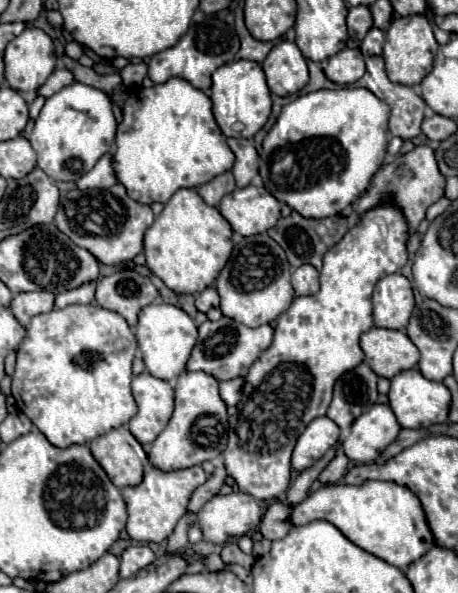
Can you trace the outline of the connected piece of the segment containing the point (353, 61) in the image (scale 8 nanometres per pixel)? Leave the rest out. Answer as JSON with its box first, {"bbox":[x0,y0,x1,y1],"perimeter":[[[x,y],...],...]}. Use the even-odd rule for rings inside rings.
{"bbox":[324,48,366,84],"perimeter":[[[358,48],[340,50],[326,62],[326,68],[324,68],[326,78],[336,84],[352,84],[360,80],[364,72],[366,72],[366,66],[364,66],[364,58]]]}

